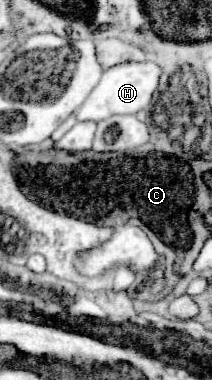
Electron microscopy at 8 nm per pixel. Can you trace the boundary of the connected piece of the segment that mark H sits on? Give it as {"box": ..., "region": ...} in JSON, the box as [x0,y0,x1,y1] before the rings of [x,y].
{"box":[77,62,161,123],"region":[[[125,62],[125,64],[107,68],[103,72],[99,84],[93,88],[93,92],[87,96],[87,100],[79,108],[77,120],[99,123],[109,116],[123,116],[123,114],[135,114],[143,121],[150,119],[153,107],[149,107],[149,104],[151,104],[151,96],[153,96],[155,88],[157,88],[159,74],[161,74],[161,70],[153,62]]]}

